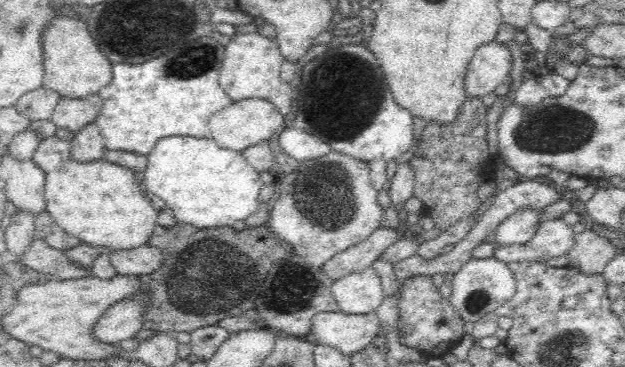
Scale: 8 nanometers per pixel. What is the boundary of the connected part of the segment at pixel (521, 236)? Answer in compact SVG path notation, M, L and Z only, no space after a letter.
M521 208L507 216L494 231L495 244L520 246L531 241L539 225L537 208Z

